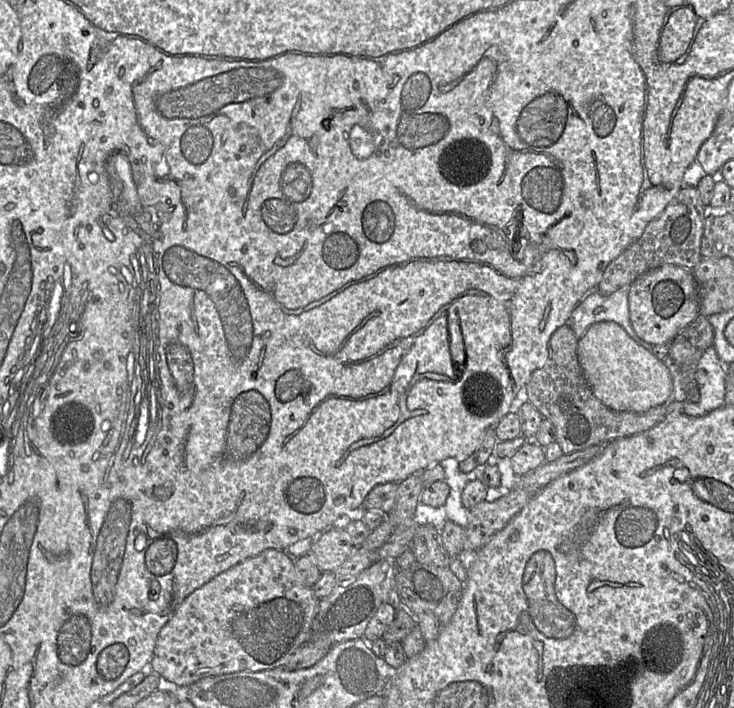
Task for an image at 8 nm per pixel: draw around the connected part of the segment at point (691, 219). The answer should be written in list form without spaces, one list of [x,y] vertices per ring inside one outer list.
[[[682,186],[662,213],[651,220],[641,237],[606,267],[597,290],[604,296],[629,288],[643,274],[665,264],[682,266],[688,270],[701,260],[700,247],[704,229],[705,207],[696,187]]]

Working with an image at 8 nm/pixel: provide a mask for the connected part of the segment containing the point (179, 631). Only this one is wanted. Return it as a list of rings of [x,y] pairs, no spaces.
[[[266,549],[260,554],[247,558],[215,576],[183,600],[171,619],[161,628],[158,634],[150,669],[152,673],[161,677],[162,681],[169,681],[180,686],[189,686],[205,677],[220,676],[240,671],[259,672],[283,667],[295,651],[310,640],[312,623],[318,612],[319,601],[312,587],[306,585],[301,578],[295,567],[295,562],[284,551]]]

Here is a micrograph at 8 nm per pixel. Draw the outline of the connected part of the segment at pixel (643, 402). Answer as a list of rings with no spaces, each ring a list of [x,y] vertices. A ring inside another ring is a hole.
[[[603,321],[591,325],[578,341],[577,354],[584,377],[593,394],[612,410],[643,413],[672,399],[674,386],[669,369],[652,352],[638,345],[615,322]]]

